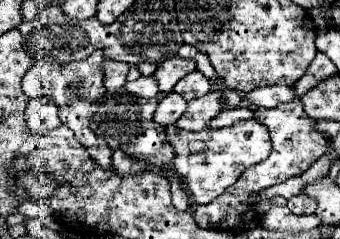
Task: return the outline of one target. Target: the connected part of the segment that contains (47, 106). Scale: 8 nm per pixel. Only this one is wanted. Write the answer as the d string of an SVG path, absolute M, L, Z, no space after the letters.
M36 97L28 101L26 123L34 133L46 133L60 125L58 109L50 97Z

